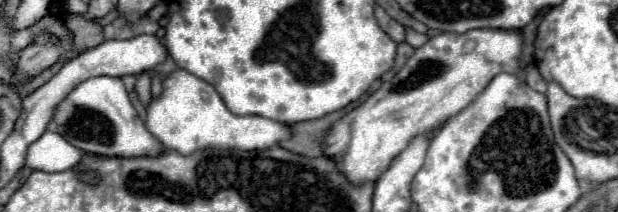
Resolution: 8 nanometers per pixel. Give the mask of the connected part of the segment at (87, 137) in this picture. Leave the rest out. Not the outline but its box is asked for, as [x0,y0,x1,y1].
[50,76,164,156]

